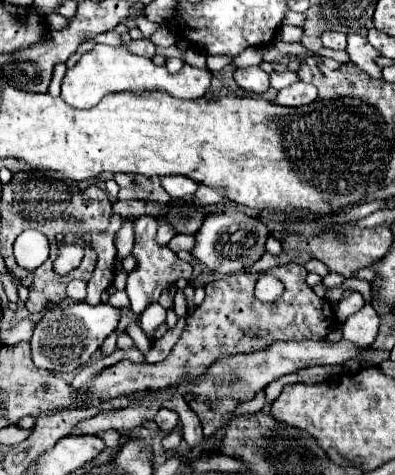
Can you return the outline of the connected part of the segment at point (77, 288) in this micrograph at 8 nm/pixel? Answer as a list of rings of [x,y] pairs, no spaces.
[[[80,279],[70,281],[68,287],[66,287],[66,295],[72,297],[72,299],[80,299],[82,301],[86,297],[86,283],[80,281]]]

